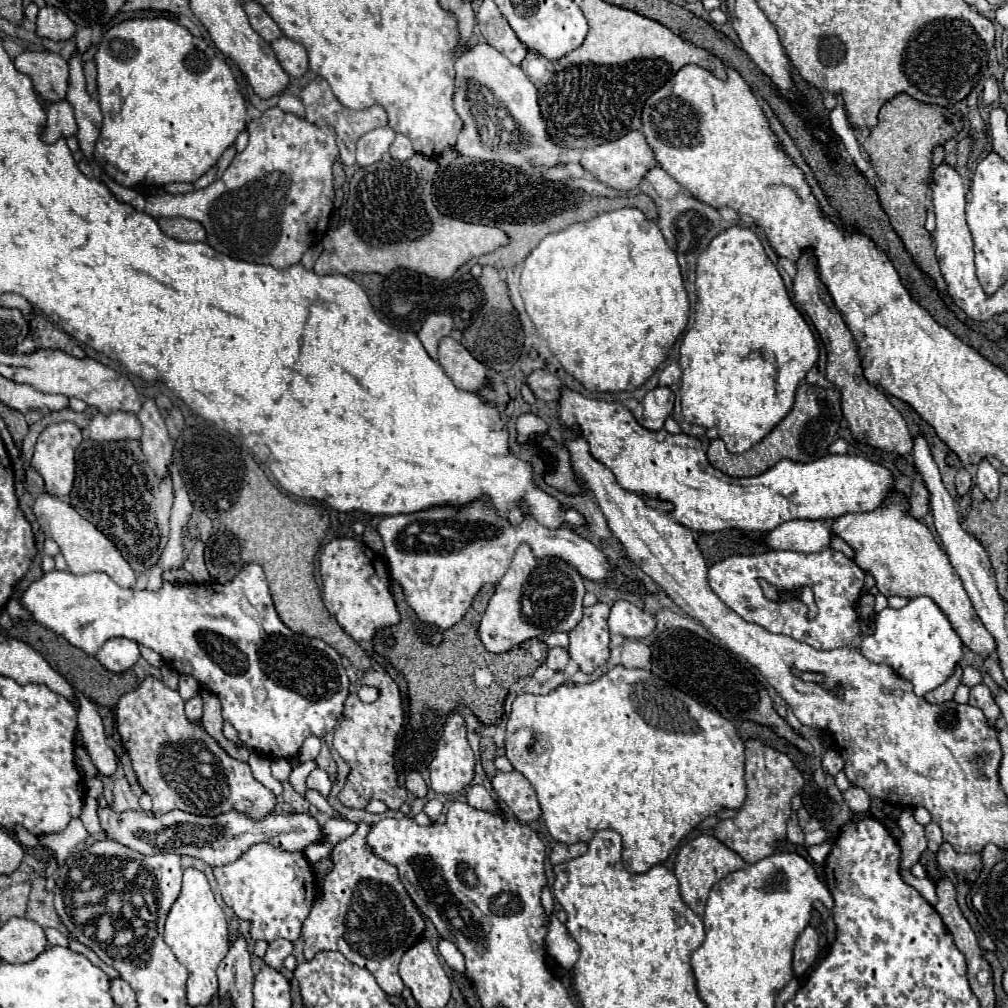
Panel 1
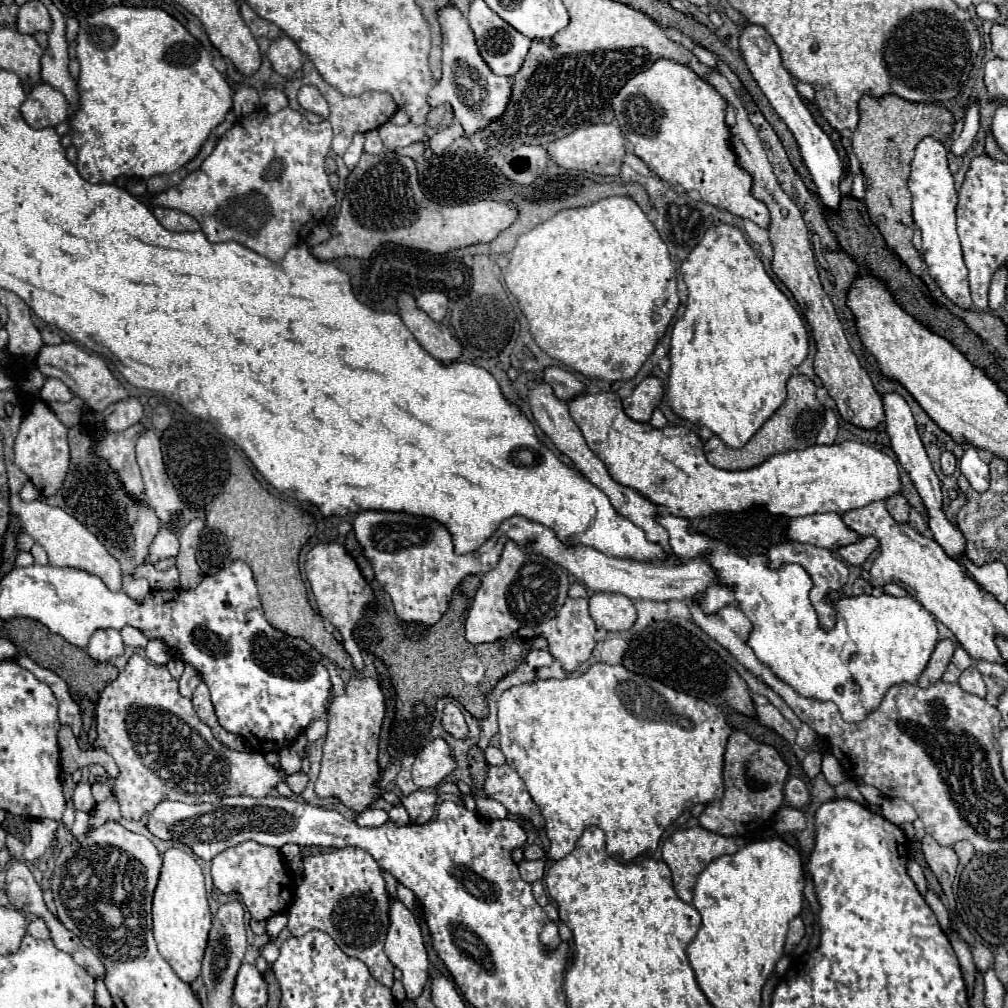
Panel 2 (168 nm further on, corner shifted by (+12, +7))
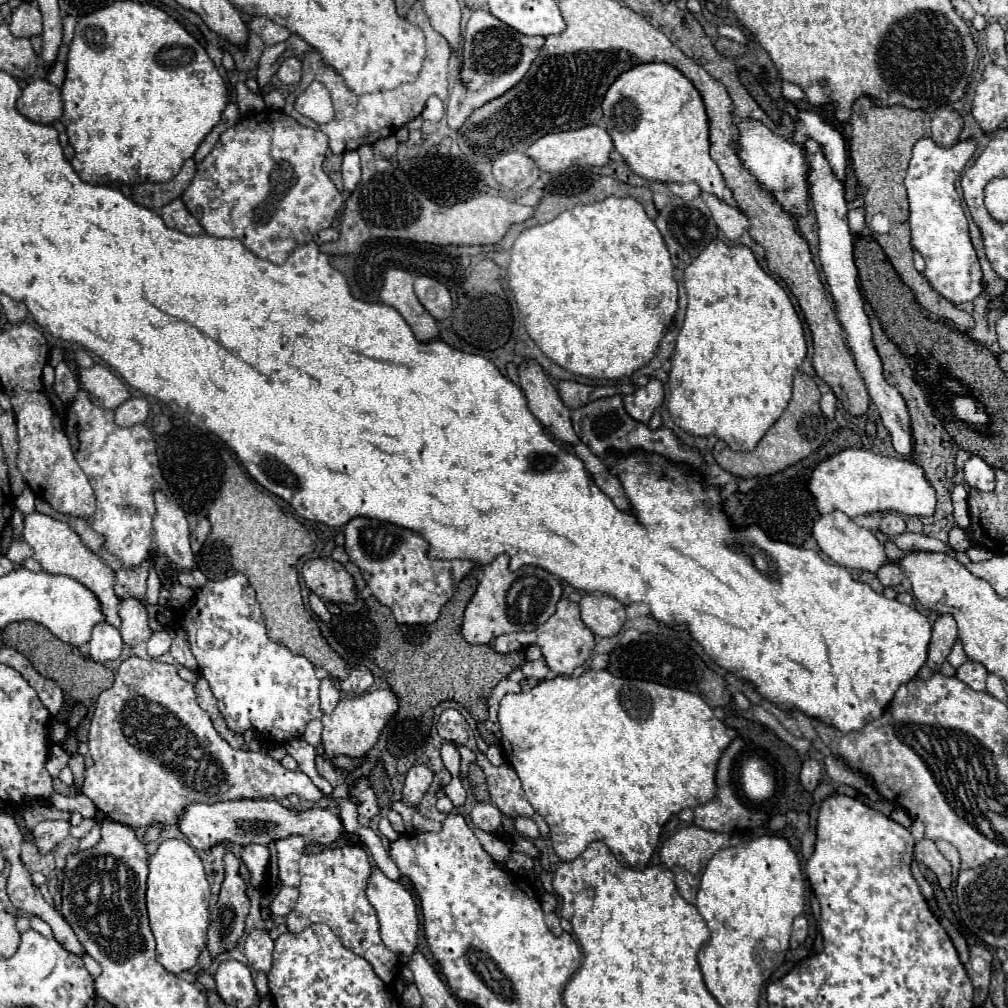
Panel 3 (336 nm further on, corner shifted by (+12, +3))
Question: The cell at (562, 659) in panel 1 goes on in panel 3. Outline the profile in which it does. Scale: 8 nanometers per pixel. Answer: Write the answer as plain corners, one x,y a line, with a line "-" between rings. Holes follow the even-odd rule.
533,660
533,662
525,662
525,664
523,664
523,668
521,668
521,672
523,672
523,676
525,676
525,678
543,680
543,678
547,676
549,668
547,668
547,664
545,664
543,660

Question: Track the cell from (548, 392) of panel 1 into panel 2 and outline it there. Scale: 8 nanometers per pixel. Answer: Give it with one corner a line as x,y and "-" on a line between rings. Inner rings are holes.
555,366
543,370
543,382
553,388
559,400
571,400
585,390
585,386
573,374
569,374
563,368
555,368

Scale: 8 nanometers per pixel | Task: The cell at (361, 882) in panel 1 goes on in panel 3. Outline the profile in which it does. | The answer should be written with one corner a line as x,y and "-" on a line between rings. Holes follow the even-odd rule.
355,844
325,848
319,854
305,854
301,858
299,870
299,900
295,908
287,914
289,932
303,932
313,922
323,922
337,934
345,948
365,958
385,984
393,984
393,980
399,976
401,962
389,948
385,948
379,936
379,922
375,910
365,896
367,878
371,874
367,852

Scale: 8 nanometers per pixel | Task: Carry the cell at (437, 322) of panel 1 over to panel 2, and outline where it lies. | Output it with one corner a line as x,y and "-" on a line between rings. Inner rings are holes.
423,292
417,298
417,308
421,308
431,320
441,322
447,314
447,296
443,292

